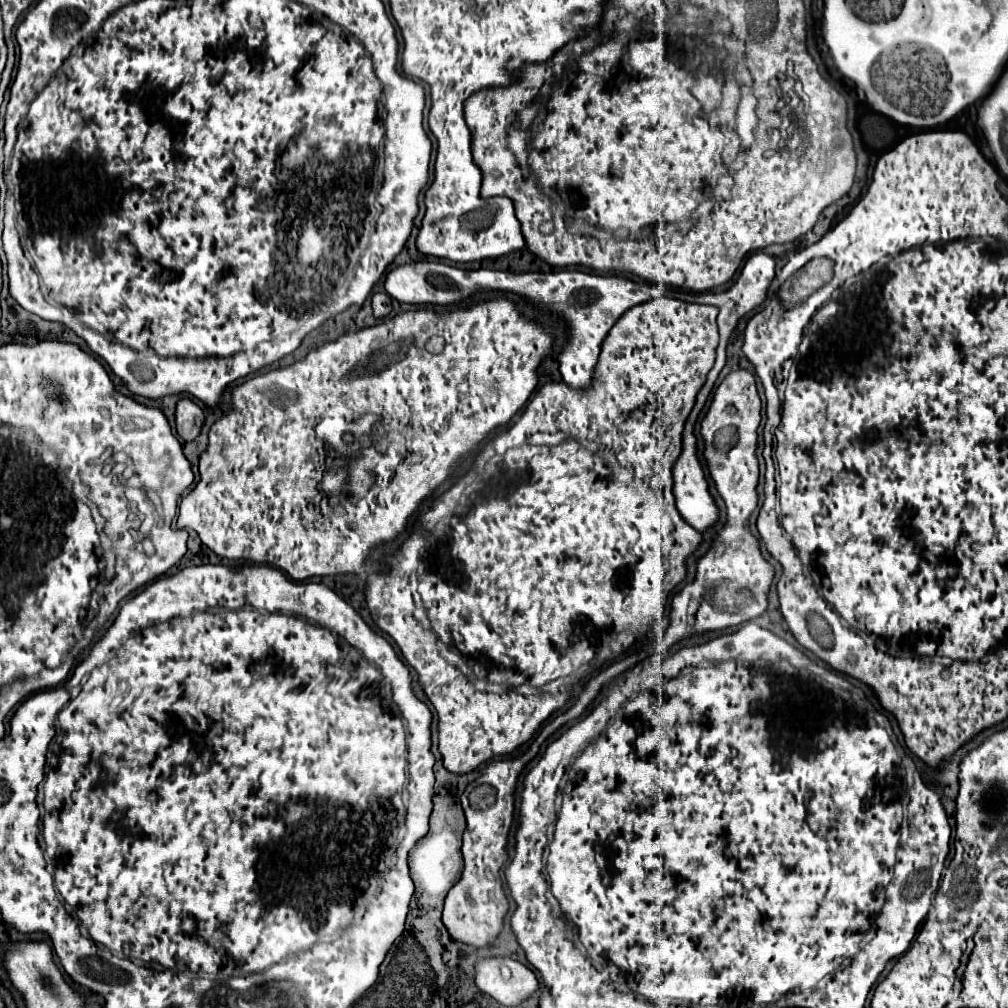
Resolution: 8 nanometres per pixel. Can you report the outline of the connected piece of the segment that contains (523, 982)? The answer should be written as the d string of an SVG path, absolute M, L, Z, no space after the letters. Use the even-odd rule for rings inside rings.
M507 957L479 961L475 965L475 983L483 993L507 1007L521 1005L539 989L535 973L523 963Z

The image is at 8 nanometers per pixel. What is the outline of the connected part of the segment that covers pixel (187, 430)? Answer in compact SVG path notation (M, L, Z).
M181 399L177 403L175 417L177 417L177 433L183 441L193 441L199 437L205 415L191 399Z

